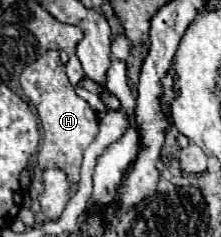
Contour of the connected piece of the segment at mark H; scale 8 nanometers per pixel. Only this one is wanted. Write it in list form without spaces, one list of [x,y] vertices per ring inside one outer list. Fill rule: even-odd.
[[[49,50],[41,58],[37,58],[33,64],[25,66],[25,70],[19,76],[21,88],[29,102],[37,108],[37,116],[43,126],[43,142],[39,148],[37,162],[45,168],[59,168],[67,174],[71,186],[79,182],[79,168],[81,158],[87,146],[95,140],[99,132],[99,118],[97,112],[91,110],[91,106],[79,98],[73,90],[73,86],[67,80],[65,64],[59,60],[59,52]]]

